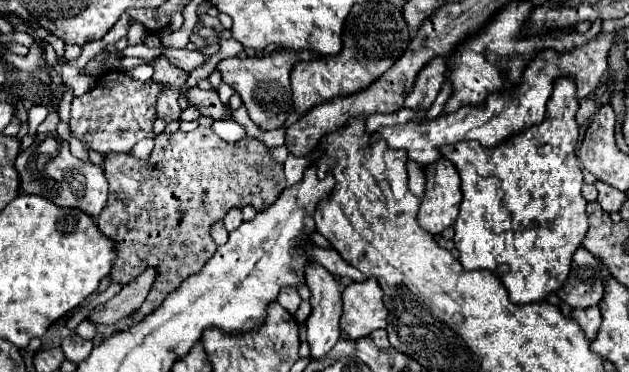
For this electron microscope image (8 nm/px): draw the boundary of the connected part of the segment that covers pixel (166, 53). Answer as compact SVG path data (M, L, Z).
M163 47L163 57L169 59L171 65L183 69L183 71L193 71L201 63L205 63L205 57L199 51L187 51L187 49L169 49Z

